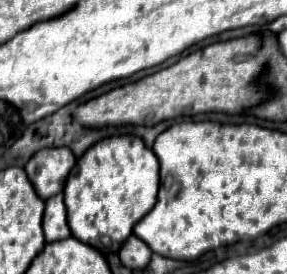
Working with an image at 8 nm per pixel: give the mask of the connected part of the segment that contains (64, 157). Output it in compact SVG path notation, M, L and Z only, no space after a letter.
M49 147L37 151L25 165L27 177L41 199L49 199L63 191L65 179L75 165L75 155L67 147Z

